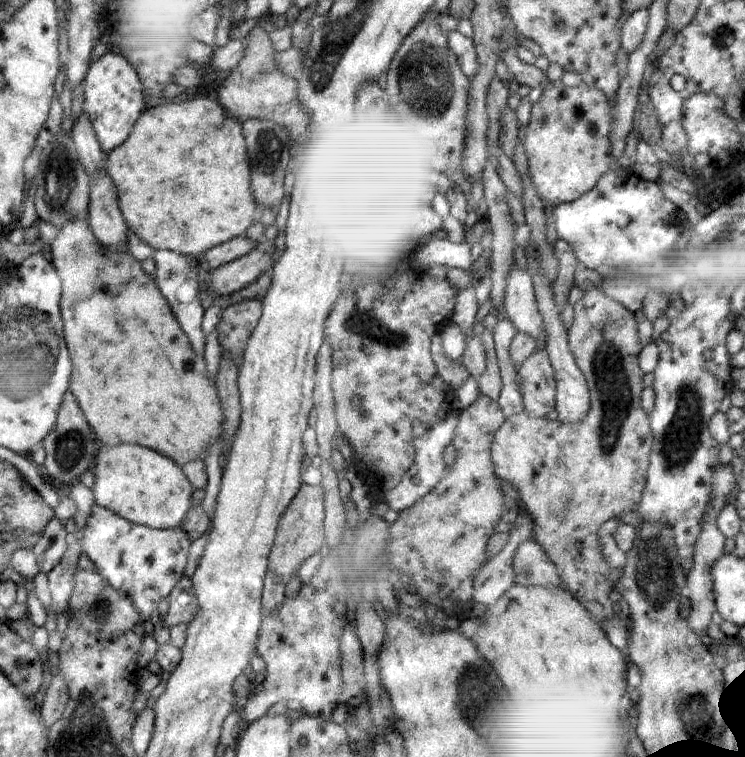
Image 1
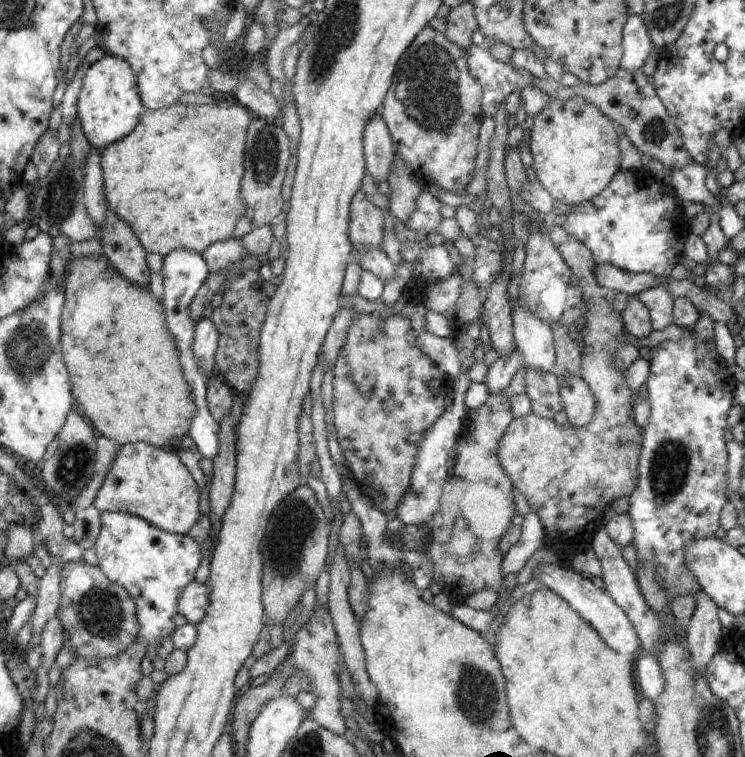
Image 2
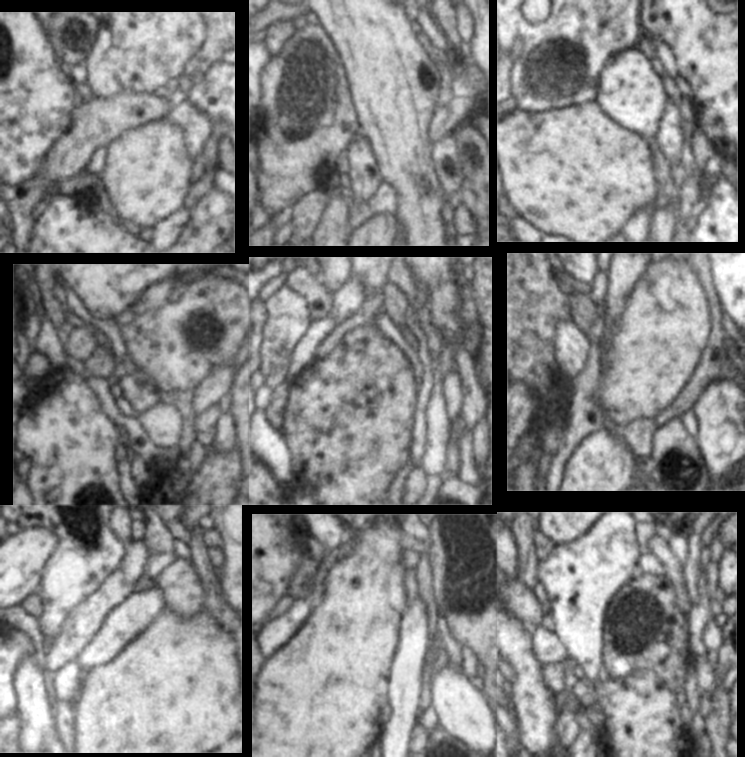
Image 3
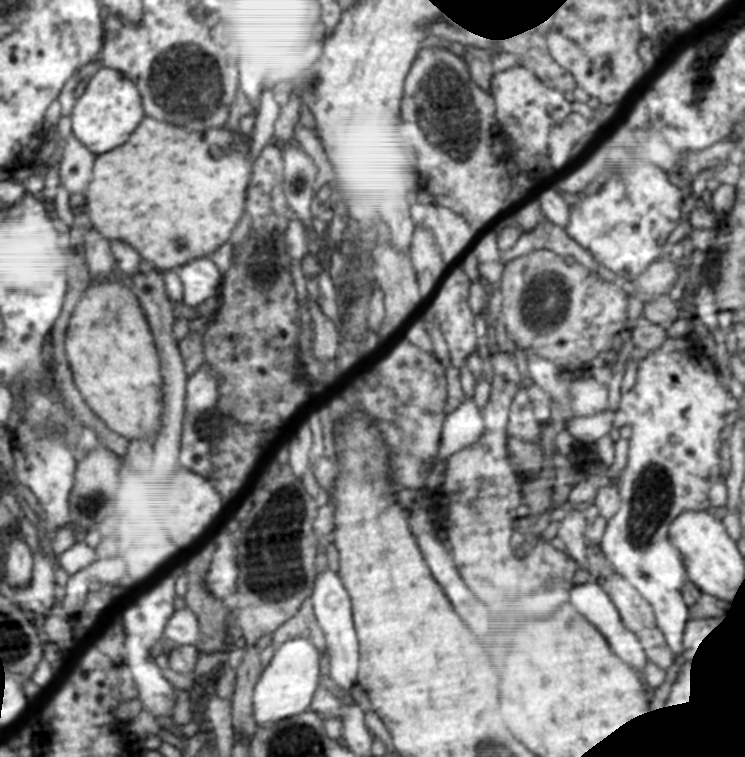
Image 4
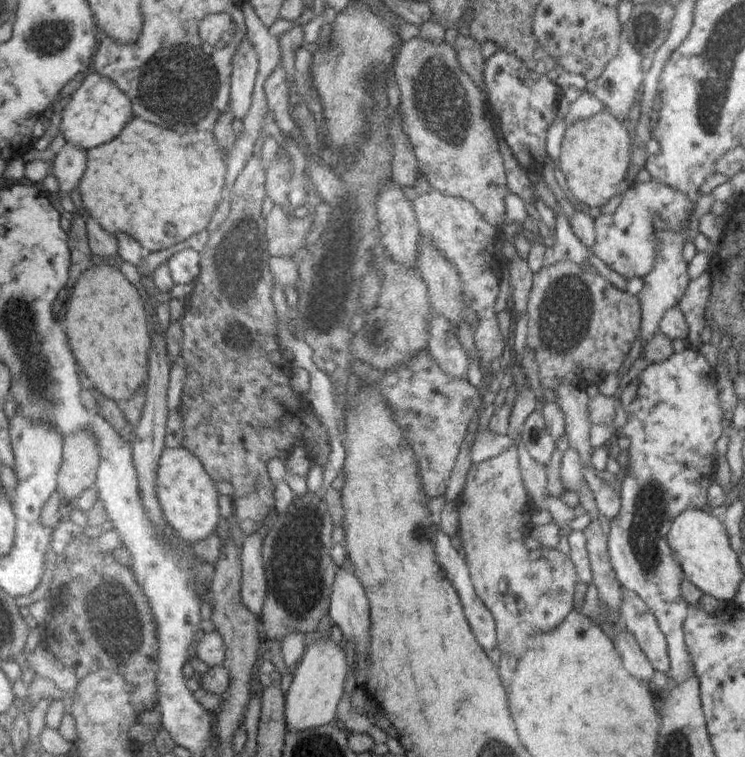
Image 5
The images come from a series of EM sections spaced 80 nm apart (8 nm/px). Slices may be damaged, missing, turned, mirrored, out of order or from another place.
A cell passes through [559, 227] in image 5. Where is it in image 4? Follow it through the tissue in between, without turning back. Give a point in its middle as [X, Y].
[545, 236]

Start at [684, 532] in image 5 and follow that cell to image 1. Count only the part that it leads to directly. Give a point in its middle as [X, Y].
[742, 596]

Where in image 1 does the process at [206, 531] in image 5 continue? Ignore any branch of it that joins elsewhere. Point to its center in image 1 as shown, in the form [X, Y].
[138, 484]

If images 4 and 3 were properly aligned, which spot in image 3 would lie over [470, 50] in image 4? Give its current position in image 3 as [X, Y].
[284, 28]

